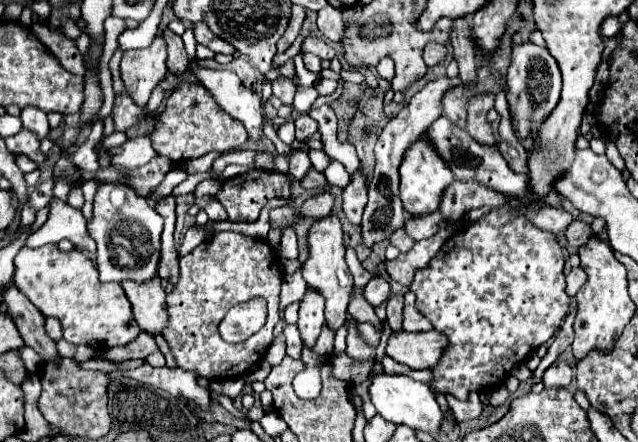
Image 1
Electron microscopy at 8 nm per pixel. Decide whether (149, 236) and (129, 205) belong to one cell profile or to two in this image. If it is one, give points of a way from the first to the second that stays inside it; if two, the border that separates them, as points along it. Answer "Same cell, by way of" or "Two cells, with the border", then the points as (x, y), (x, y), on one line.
Same cell, by way of (132, 226)

